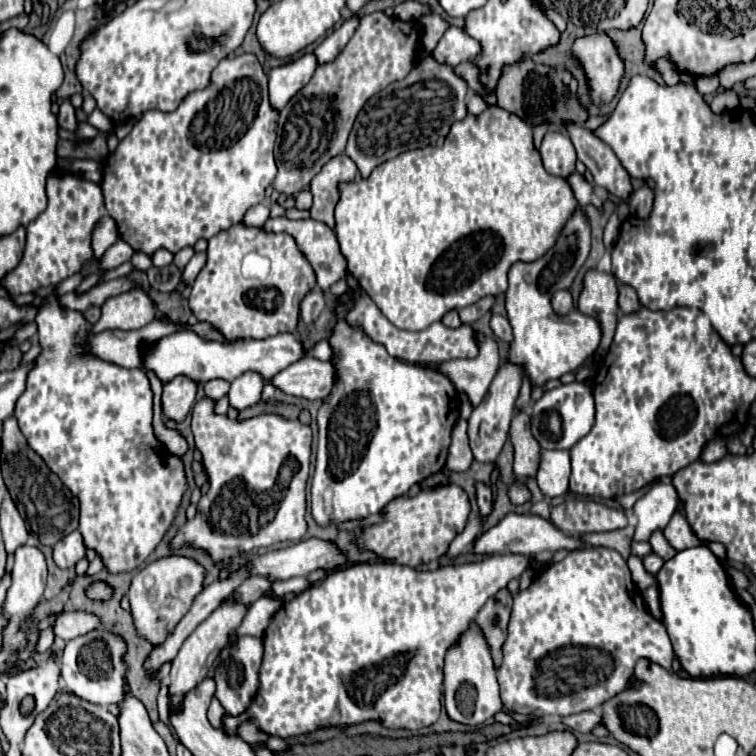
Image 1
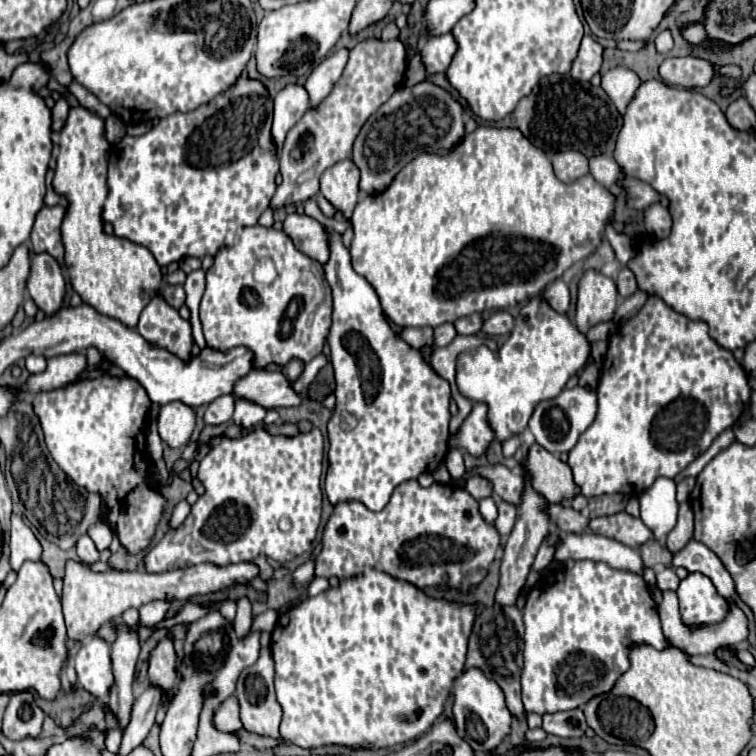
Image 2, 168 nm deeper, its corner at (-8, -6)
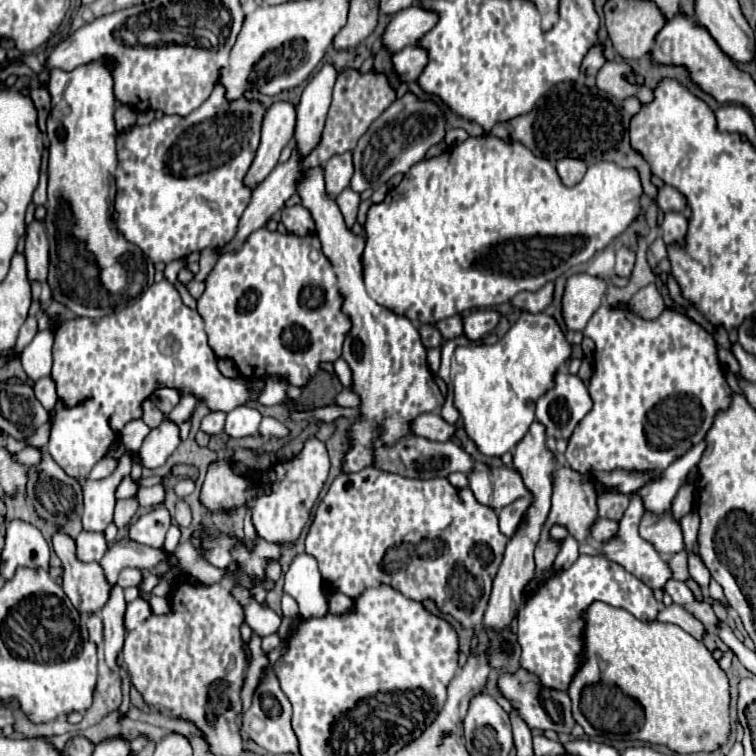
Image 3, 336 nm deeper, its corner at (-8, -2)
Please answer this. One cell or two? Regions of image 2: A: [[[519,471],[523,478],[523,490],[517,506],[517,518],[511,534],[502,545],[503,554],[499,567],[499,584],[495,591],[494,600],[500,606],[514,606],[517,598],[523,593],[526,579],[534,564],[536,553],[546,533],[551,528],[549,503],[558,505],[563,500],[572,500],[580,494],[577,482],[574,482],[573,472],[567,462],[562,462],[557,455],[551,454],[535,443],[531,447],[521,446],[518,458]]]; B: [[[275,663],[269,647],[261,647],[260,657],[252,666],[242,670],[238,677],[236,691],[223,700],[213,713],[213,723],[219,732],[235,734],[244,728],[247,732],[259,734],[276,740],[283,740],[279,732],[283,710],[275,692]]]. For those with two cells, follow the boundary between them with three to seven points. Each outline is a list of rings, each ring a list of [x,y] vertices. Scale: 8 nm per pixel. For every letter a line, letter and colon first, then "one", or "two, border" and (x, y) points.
A: two, border (529, 447), (524, 458), (525, 469), (531, 476), (532, 484), (548, 503)
B: two, border (235, 694), (239, 704), (239, 718), (243, 727)

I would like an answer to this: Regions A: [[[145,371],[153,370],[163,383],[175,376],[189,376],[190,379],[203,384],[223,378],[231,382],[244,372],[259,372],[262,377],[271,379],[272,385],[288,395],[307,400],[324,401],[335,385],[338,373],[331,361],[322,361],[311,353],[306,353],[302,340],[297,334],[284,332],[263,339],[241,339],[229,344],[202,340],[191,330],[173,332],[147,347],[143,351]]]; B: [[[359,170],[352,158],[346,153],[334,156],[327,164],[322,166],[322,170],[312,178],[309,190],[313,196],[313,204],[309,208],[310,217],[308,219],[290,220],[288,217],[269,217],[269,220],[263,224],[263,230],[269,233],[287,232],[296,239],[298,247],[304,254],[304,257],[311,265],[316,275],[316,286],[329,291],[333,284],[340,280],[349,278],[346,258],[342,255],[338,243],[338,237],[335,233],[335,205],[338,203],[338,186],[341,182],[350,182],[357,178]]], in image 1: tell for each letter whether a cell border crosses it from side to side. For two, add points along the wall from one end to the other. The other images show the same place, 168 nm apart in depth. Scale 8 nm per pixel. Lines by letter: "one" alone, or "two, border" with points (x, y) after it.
A: two, border (307, 353), (303, 358), (270, 378)
B: two, border (309, 218), (325, 223), (334, 229)

